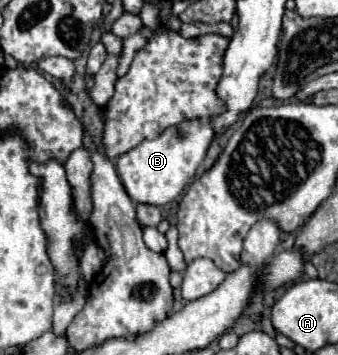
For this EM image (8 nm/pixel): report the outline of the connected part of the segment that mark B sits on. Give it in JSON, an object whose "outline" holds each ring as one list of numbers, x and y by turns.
{"outline":[[186,120,180,126,168,128,154,140,144,140,130,152,122,154,116,162,118,176,136,204,152,204,152,206,166,206,174,202,182,192,184,186,196,174,196,168,206,156,206,150,212,142,214,134,208,122,202,120]]}

